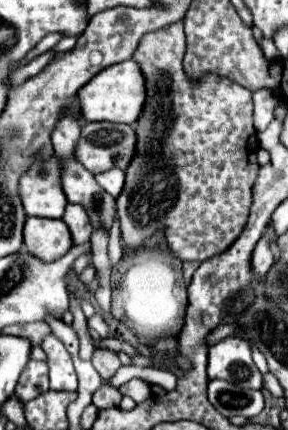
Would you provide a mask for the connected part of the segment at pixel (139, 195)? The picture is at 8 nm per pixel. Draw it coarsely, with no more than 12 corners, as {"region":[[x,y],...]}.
{"region":[[183,21],[147,81],[117,197],[133,253],[227,251],[257,179],[251,91],[183,69]]}

